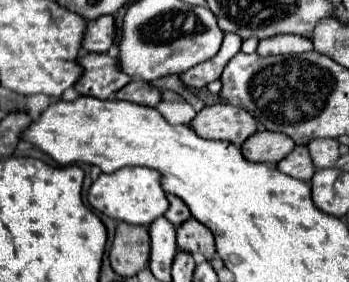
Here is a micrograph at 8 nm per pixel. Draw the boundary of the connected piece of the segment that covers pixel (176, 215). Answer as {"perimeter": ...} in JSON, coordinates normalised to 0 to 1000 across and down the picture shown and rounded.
{"perimeter":[[[481,691],[481,713],[487,713],[487,741],[476,748],[476,777],[493,784],[504,805],[516,805],[527,784],[539,784],[550,762],[544,762],[544,741],[527,727],[527,713],[516,713],[510,699],[499,691]]]}

